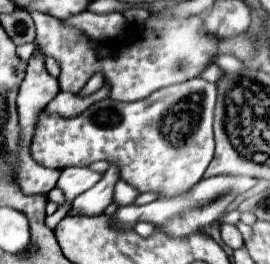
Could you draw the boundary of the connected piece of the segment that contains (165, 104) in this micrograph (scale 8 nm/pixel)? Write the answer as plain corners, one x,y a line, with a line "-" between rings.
193,78
153,92
135,102
99,100
75,118
63,118
47,110
39,112
31,138
31,156
45,168
89,166
95,160
119,164
121,178
139,192
157,190
161,196
177,196
199,182
215,150
213,106
215,84

